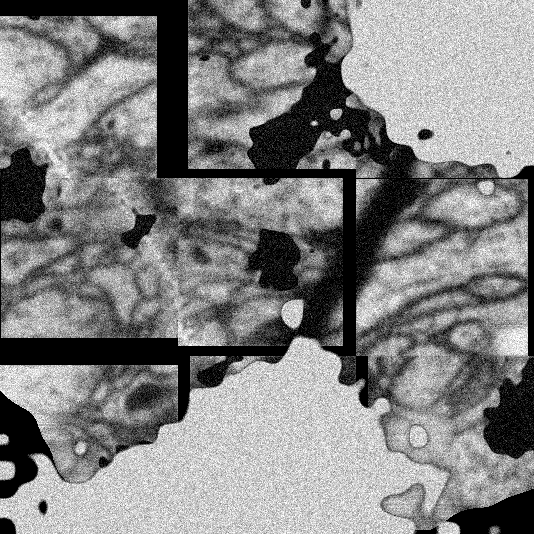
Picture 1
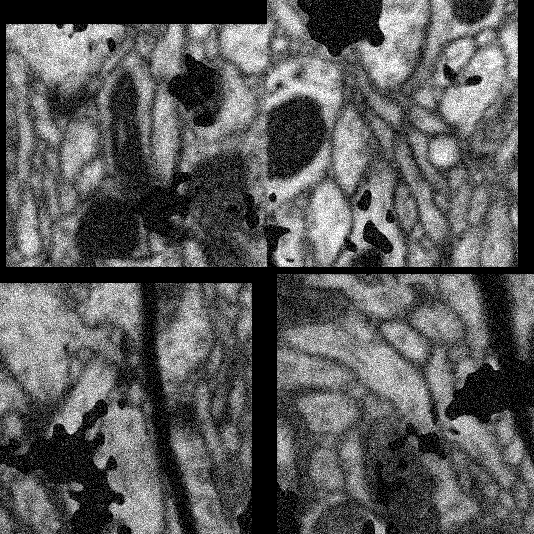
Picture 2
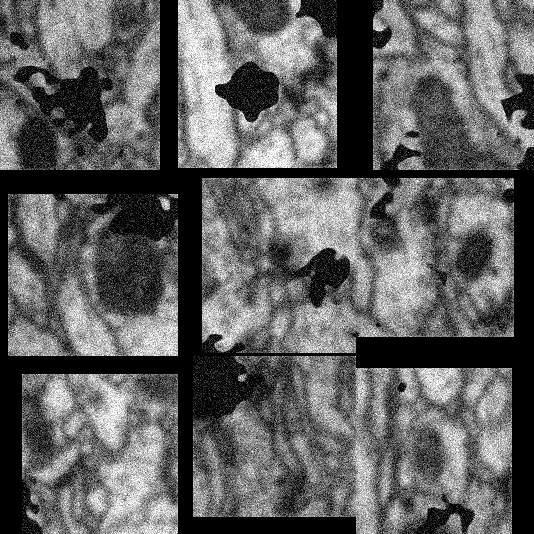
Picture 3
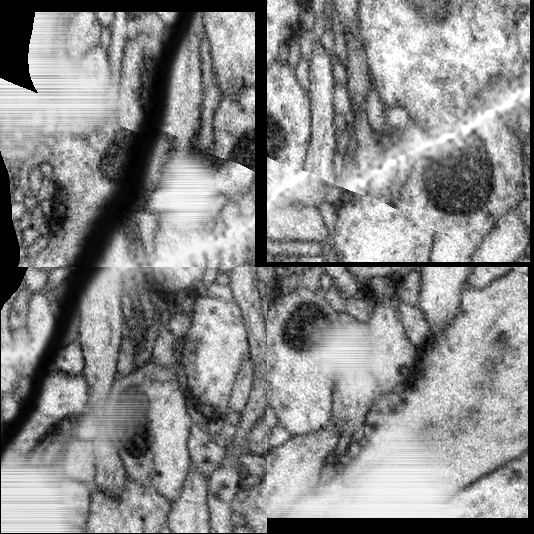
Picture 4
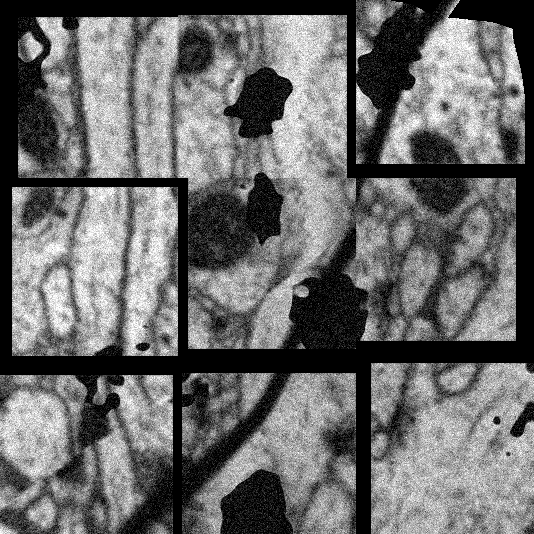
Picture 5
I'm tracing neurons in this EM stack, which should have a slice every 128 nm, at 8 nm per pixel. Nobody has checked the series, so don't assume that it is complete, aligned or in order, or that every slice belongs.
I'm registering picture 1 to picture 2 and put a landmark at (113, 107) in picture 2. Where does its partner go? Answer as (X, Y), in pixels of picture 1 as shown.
(163, 385)

